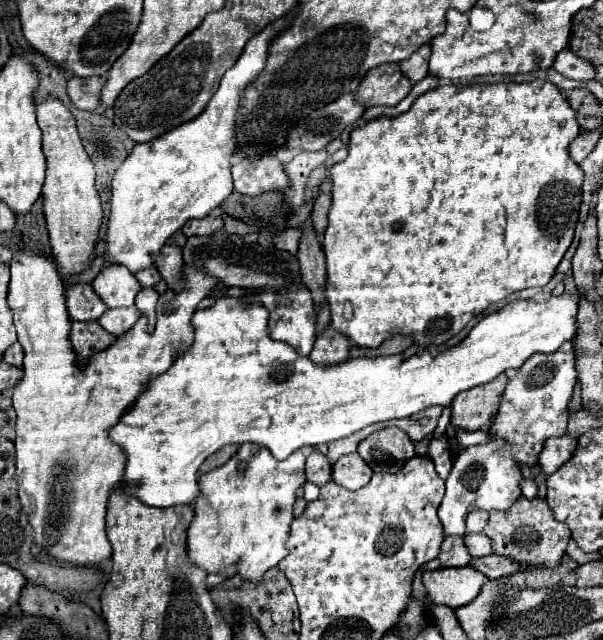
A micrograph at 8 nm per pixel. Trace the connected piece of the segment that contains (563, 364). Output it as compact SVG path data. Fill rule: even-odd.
M565 342L553 354L533 354L517 372L501 396L493 422L485 428L489 440L459 450L447 476L447 492L439 506L439 518L447 534L465 534L465 518L473 510L507 510L521 496L521 466L535 466L543 444L551 436L567 434L569 400L577 384L575 348Z

